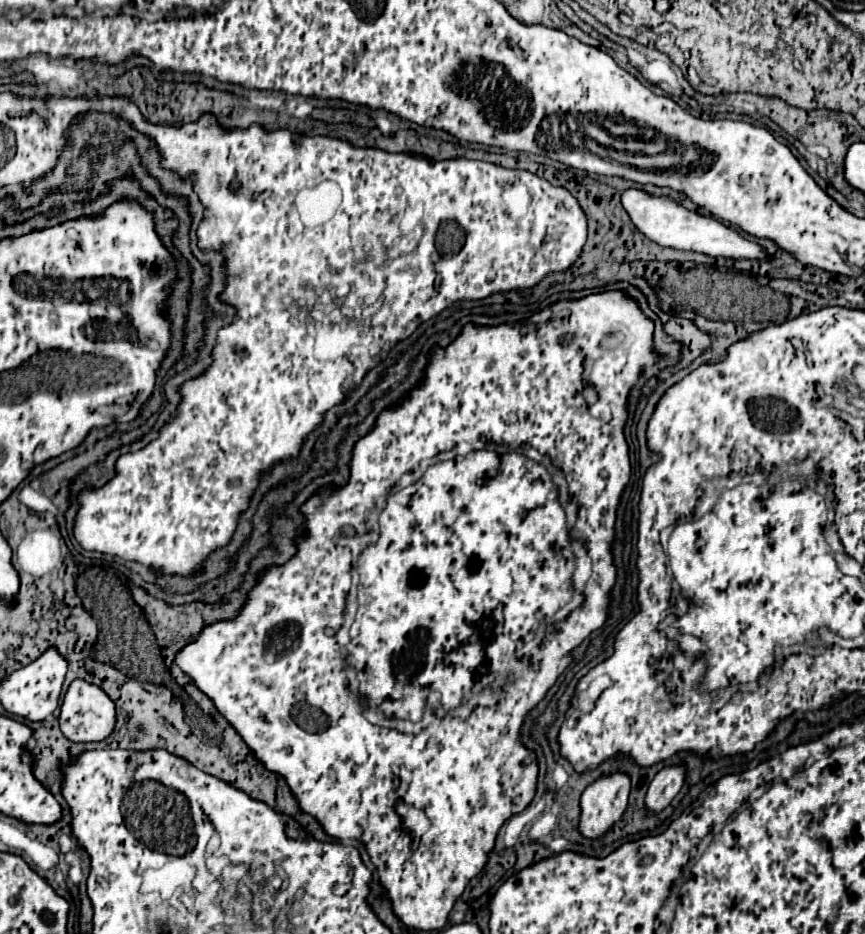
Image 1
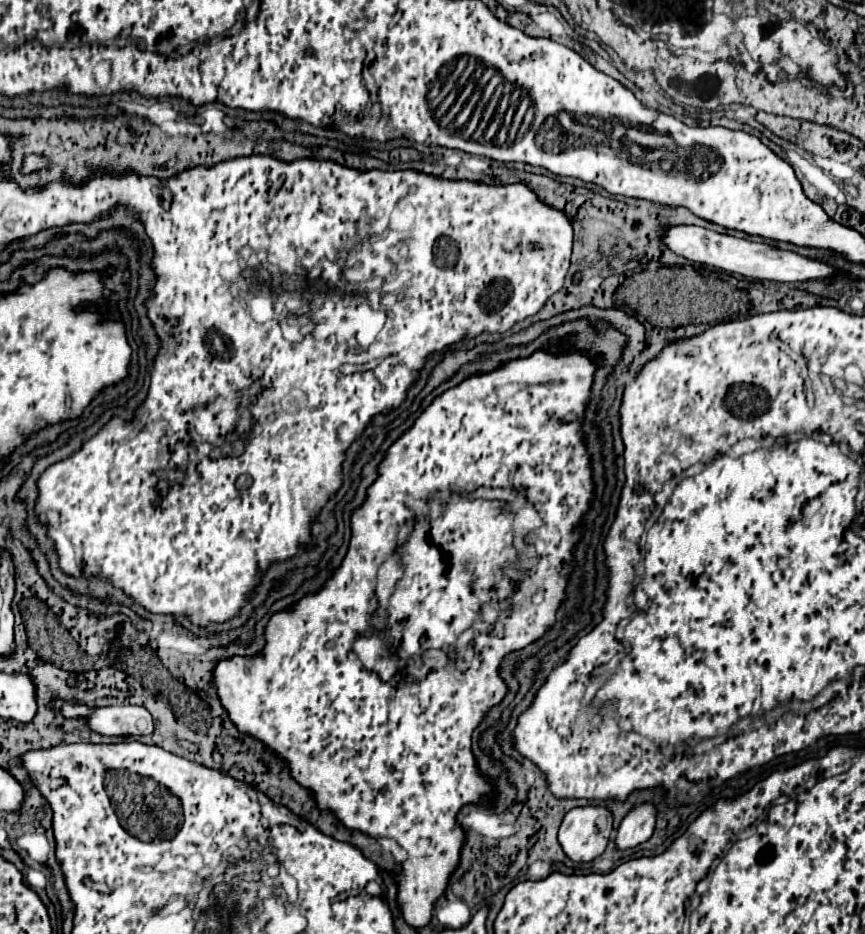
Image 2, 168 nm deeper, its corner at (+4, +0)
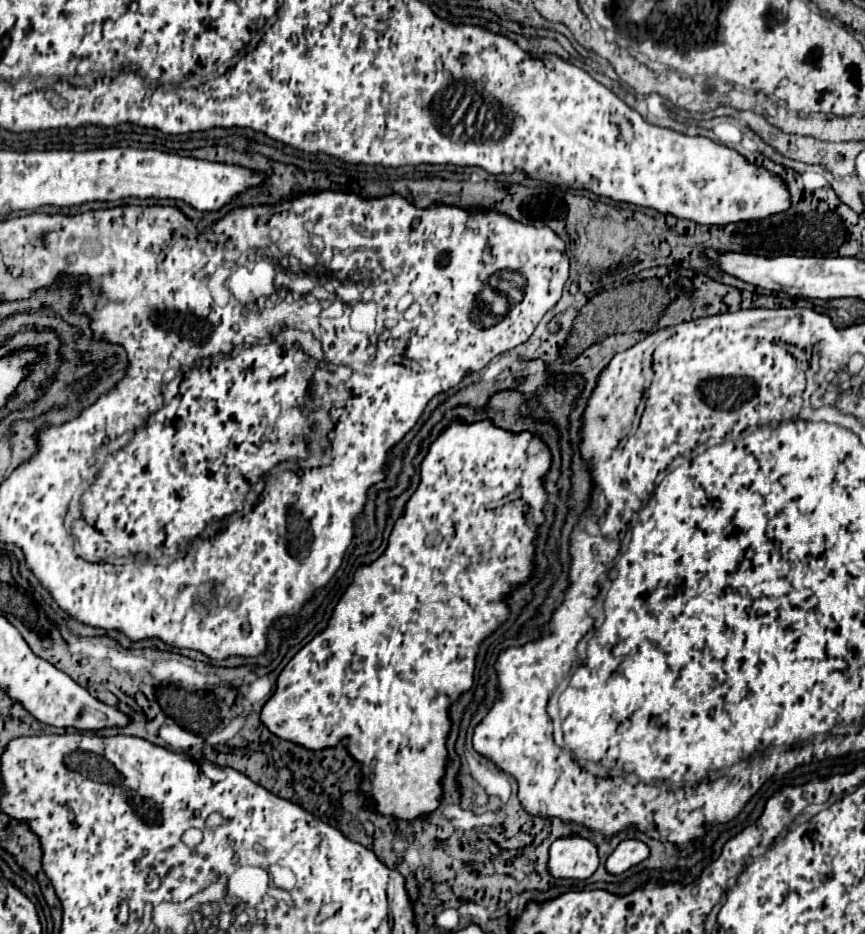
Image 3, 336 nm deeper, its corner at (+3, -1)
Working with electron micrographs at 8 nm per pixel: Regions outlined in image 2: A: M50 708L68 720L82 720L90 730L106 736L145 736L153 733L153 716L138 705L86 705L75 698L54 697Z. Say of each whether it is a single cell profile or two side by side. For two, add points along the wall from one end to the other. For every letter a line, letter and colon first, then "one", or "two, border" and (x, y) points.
A: one

